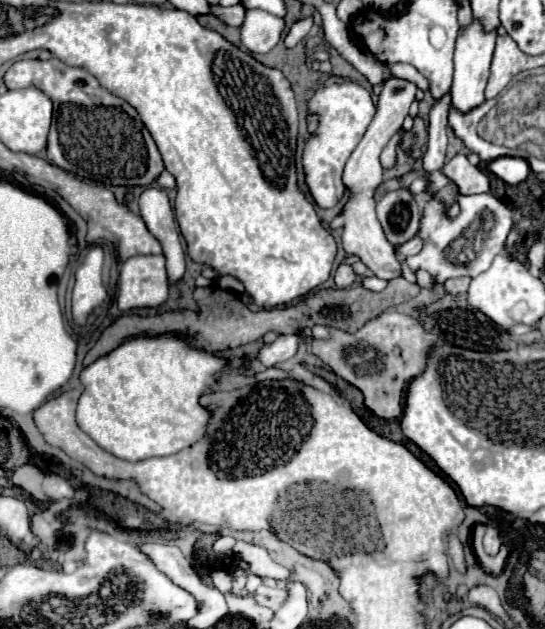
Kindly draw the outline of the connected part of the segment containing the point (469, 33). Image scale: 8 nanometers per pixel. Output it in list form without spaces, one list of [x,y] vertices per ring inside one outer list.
[[[472,19],[460,29],[454,53],[454,85],[452,85],[452,105],[458,111],[470,111],[472,107],[484,103],[484,87],[488,81],[488,69],[492,61],[496,31],[486,31],[478,19]]]

